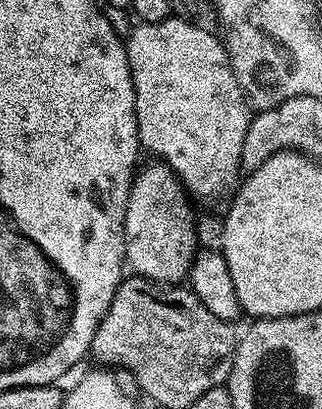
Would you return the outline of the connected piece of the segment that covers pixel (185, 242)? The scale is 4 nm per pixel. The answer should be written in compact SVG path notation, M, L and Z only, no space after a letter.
M154 164L156 165L148 165L145 169L143 166L132 179L132 190L128 196L124 220L124 256L135 276L145 277L148 281L162 285L175 285L191 274L192 263L196 260L196 217L192 214L191 203L188 202L189 190L176 173L168 165Z

